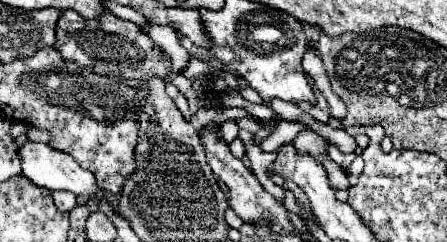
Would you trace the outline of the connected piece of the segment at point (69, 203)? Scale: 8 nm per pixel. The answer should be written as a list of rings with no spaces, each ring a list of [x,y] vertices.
[[[63,190],[53,192],[53,202],[61,212],[69,212],[69,210],[73,210],[77,206],[77,198],[73,194],[69,194],[69,192],[63,192]]]

